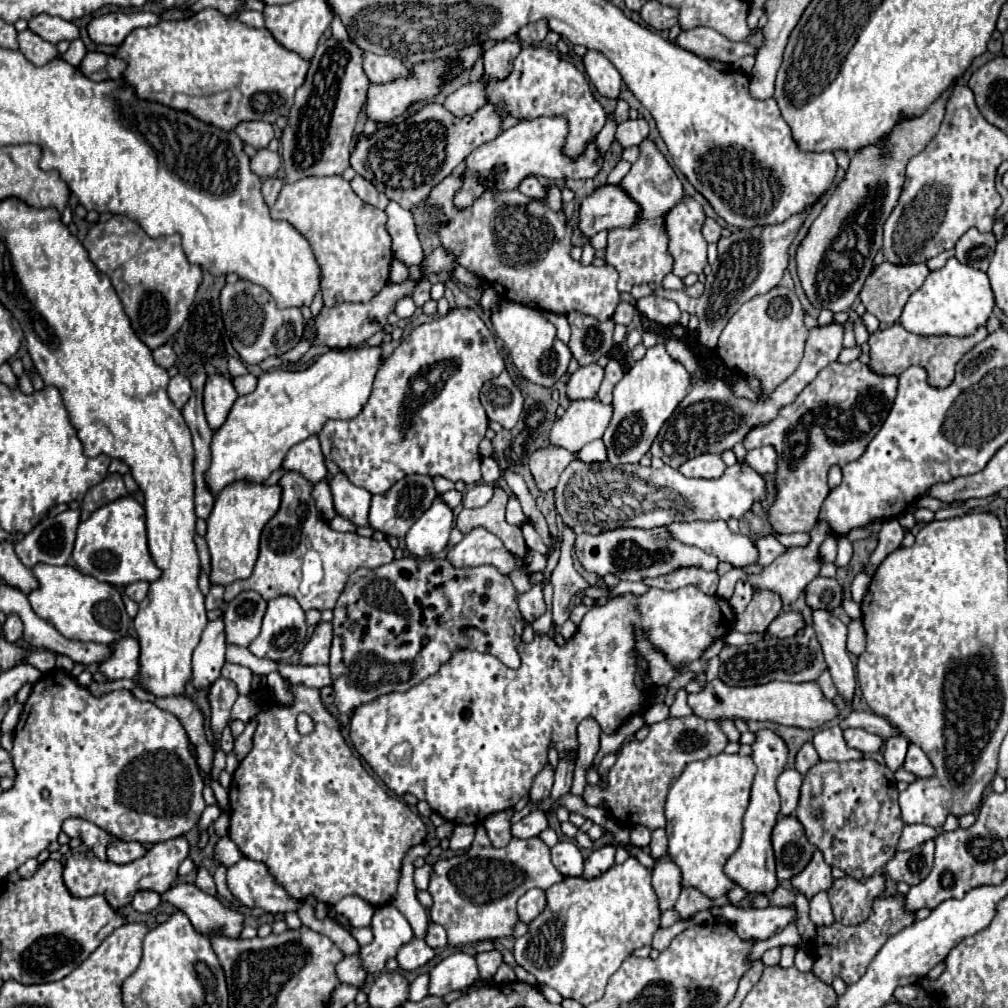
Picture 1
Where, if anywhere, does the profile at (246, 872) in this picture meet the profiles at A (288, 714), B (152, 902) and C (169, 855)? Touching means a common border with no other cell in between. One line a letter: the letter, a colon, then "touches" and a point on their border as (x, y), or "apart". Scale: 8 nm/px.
A: touches (274, 877)
B: apart
C: apart

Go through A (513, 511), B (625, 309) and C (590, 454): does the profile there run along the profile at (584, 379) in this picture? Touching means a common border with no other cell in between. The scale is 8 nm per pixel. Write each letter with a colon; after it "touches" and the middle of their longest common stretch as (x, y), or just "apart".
A: apart
B: apart
C: apart

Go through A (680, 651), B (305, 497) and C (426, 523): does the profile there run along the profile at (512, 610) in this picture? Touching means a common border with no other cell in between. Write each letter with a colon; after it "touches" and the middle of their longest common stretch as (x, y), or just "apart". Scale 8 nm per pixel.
A: touches (442, 666)
B: touches (354, 571)
C: touches (422, 556)

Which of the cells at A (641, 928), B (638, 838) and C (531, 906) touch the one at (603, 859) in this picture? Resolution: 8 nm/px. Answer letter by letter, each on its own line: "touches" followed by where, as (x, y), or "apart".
A: touches (599, 875)
B: apart
C: apart

